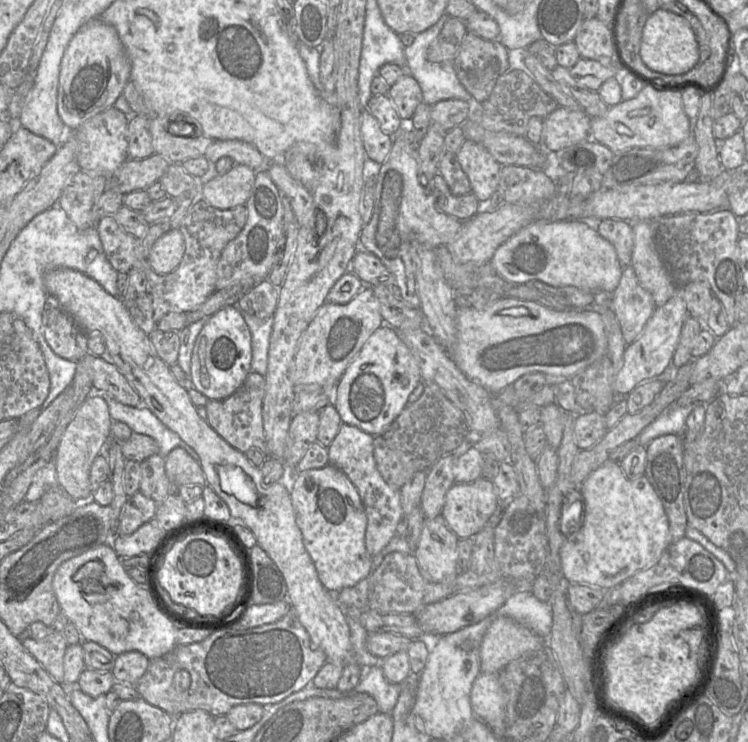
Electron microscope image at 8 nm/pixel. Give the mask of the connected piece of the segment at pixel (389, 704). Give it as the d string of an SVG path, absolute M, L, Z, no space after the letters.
M380 666L361 667L361 679L351 693L370 695L377 703L378 711L391 714L401 692L401 684L386 680Z

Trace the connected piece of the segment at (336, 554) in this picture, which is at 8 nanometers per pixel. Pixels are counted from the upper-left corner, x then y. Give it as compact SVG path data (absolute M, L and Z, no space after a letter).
M333 465L304 471L290 482L290 496L304 546L323 587L328 592L339 592L369 578L373 563L365 545L367 517L349 478Z

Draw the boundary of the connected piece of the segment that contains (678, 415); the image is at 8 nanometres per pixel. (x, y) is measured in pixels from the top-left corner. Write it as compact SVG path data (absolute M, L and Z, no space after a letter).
M673 403L639 433L635 439L637 444L647 446L653 439L659 436L668 434L683 435L686 419L695 406L679 407Z

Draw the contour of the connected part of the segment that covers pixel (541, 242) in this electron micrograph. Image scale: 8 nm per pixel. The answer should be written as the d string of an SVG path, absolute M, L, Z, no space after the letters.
M582 220L530 223L497 248L490 264L510 283L541 281L554 287L572 285L586 291L610 293L617 288L623 272L614 246Z

